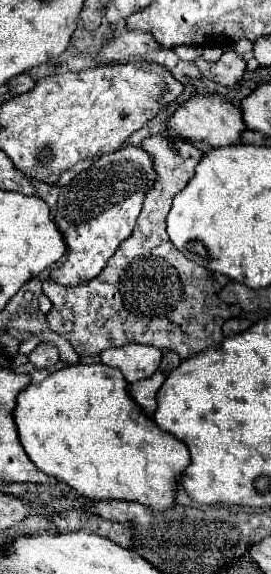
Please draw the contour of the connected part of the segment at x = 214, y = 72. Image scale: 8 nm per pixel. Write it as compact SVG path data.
M228 49L216 63L206 63L202 57L198 57L194 63L206 79L226 87L234 87L242 79L246 69L244 59L236 55L232 49Z

